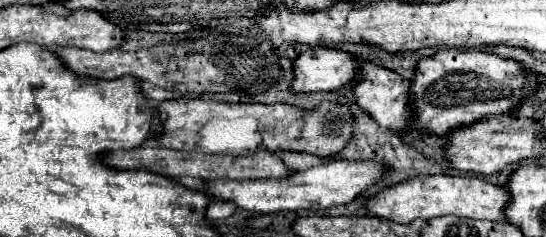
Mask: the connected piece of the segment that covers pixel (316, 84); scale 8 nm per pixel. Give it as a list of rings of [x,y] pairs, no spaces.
[[[311,47],[295,59],[291,91],[295,93],[335,91],[351,83],[355,75],[357,61],[349,53],[331,47]]]

